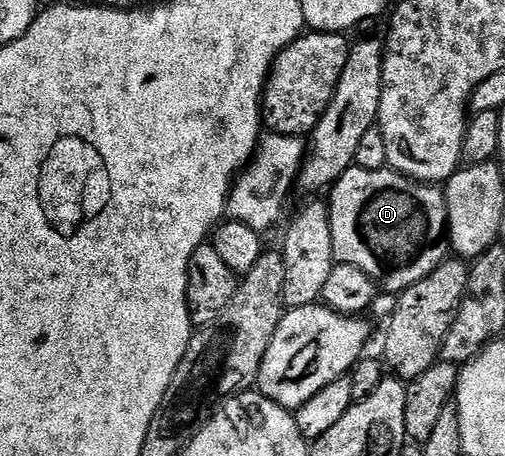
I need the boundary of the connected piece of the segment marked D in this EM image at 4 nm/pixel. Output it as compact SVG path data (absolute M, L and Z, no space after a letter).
M387 167L382 169L348 169L331 186L332 201L327 202L330 215L332 246L337 262L358 267L370 279L382 283L382 289L399 295L414 283L426 279L446 260L446 230L448 212L443 188L432 183L416 181Z

